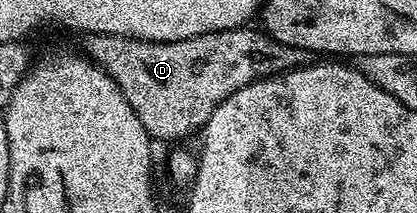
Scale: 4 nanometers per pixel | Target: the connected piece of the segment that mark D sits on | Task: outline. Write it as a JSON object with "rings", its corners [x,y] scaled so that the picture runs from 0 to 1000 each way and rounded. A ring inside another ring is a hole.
{"rings":[[[588,117],[583,127],[564,127],[549,146],[516,146],[513,155],[494,155],[492,164],[456,174],[453,183],[417,192],[415,202],[365,202],[357,183],[314,183],[300,164],[266,164],[264,155],[204,160],[199,169],[201,225],[197,225],[197,239],[209,272],[237,305],[242,324],[278,385],[283,418],[293,418],[302,474],[312,474],[312,512],[321,512],[321,531],[331,531],[331,568],[341,568],[341,587],[350,601],[357,638],[362,638],[367,657],[432,653],[422,662],[441,662],[448,634],[460,634],[468,615],[472,629],[472,620],[494,592],[499,582],[499,554],[513,531],[513,512],[523,512],[523,493],[532,493],[532,474],[542,474],[542,455],[552,455],[566,437],[571,418],[580,418],[590,399],[600,399],[621,371],[643,371],[652,352],[679,352],[681,338],[703,333],[705,319],[731,310],[731,300],[741,291],[743,244],[734,230],[715,230],[712,221],[671,202],[657,174],[647,174],[640,146],[631,136],[616,136],[616,146],[612,146],[609,131],[612,122]]]}

